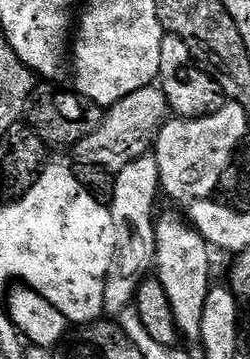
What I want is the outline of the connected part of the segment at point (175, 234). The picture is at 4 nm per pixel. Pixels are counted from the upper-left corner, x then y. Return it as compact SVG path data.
M166 217L157 222L155 231L156 249L153 268L158 282L172 303L176 327L183 338L194 343L201 342L200 319L204 319L204 299L208 299L212 288L210 282L211 246L197 233L193 225L178 217Z

